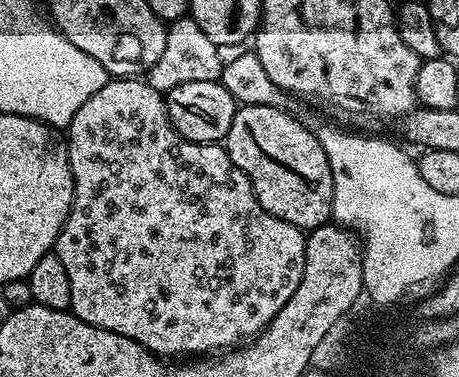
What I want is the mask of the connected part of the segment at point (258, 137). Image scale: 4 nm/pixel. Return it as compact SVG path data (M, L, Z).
M240 105L222 144L228 150L232 162L250 179L254 195L267 213L294 227L311 231L332 221L334 179L330 175L326 151L322 151L322 143L318 143L315 132L311 128L307 129L302 122L295 121L290 114L269 105Z

